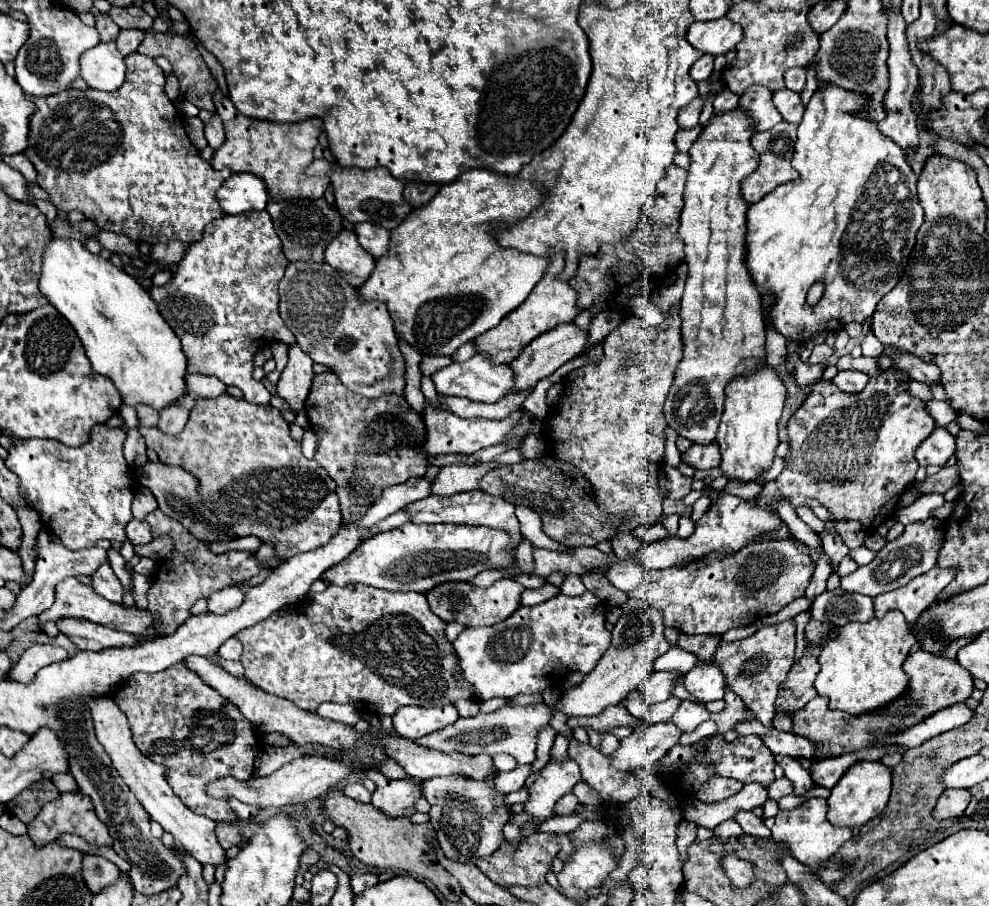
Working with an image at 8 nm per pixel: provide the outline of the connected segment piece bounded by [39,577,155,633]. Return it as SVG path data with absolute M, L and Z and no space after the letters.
M67 577L67 579L57 583L57 587L55 587L55 603L53 603L51 609L47 609L47 611L43 611L39 615L39 625L45 623L45 621L57 621L57 619L63 619L63 617L81 617L81 619L89 619L93 623L107 625L111 629L127 631L127 633L145 633L147 627L153 627L153 619L155 619L155 615L151 615L149 611L139 611L137 607L127 609L123 605L115 605L115 603L103 599L101 595L97 595L93 591L93 587L83 585L75 577Z

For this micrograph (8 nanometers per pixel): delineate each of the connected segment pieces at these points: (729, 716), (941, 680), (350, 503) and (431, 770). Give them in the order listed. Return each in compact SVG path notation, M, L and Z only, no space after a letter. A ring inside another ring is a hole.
M725 693L725 709L721 713L713 713L711 719L717 725L716 733L726 733L730 730L734 730L737 723L745 721L743 719L743 703L741 699L735 695L735 693Z
M921 649L909 653L909 657L903 661L903 671L909 675L907 691L899 699L883 705L881 709L863 715L851 715L847 711L831 711L827 705L827 697L817 695L807 703L807 707L803 707L803 711L795 711L795 715L791 715L793 733L811 739L811 743L819 745L821 757L813 759L815 763L821 763L827 757L839 757L843 753L853 753L879 745L885 735L893 735L903 727L921 723L923 719L927 719L927 715L933 715L935 711L965 701L973 691L973 677L969 675L967 669L963 669L957 661L931 655Z
M321 373L313 377L305 411L311 429L319 437L315 461L337 483L343 523L357 521L385 487L423 477L429 467L421 447L427 437L423 417L409 407L403 395L367 399L343 387L335 373Z
M383 737L381 739L385 751L389 757L393 757L395 761L399 761L403 765L403 769L407 771L407 775L415 777L415 779L431 779L431 777L449 777L449 775L461 775L461 777L469 777L469 779L487 779L491 773L495 773L495 765L493 765L493 759L489 755L481 754L475 755L475 757L469 757L469 755L463 755L463 753L441 753L441 751L431 751L431 749L425 749L425 747L417 747L415 743L403 739L403 737Z

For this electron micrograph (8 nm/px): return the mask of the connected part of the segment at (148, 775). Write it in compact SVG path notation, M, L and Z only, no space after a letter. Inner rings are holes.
M103 697L103 699L95 699L91 703L91 715L93 715L93 723L95 723L95 731L97 731L97 739L99 743L105 747L107 755L111 757L115 769L119 771L119 775L123 777L123 781L127 783L127 787L135 793L135 797L139 799L139 803L145 807L145 811L151 815L151 819L155 819L165 831L169 831L175 837L175 845L183 847L191 857L195 857L201 865L223 865L227 861L225 857L225 849L217 843L215 837L215 821L207 819L203 815L193 813L171 789L171 785L165 779L167 769L159 767L157 763L153 763L151 759L147 759L133 743L131 739L131 729L127 725L125 715L119 711L119 707L113 703L111 697Z

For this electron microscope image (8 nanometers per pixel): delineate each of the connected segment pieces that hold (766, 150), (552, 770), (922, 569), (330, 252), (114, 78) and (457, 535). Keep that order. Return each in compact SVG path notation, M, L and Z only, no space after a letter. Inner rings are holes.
M781 121L777 123L773 129L767 129L763 133L755 133L751 137L751 145L753 149L761 155L761 165L759 169L749 175L749 179L743 181L743 197L747 203L757 203L761 201L769 191L773 191L775 187L787 183L787 181L795 181L799 177L799 173L791 167L791 157L793 157L793 145L797 139L797 125L795 123L787 123Z
M573 759L563 763L549 763L541 769L541 777L529 789L529 801L525 803L525 813L535 821L521 825L521 839L539 831L539 825L553 817L553 807L561 799L573 791L575 783L581 781L579 765Z
M929 517L925 521L909 523L905 527L903 535L897 537L895 541L887 543L869 565L857 567L855 573L841 577L841 589L849 591L849 593L867 595L867 597L877 597L881 593L893 591L895 587L903 587L913 577L923 575L937 565L937 553L939 553L941 545L943 545L943 521L941 519Z
M341 231L327 245L325 261L333 269L341 271L343 277L355 287L361 287L375 269L375 259L367 251L363 251L353 231Z
M113 41L99 43L81 57L81 77L91 89L117 91L125 81L125 61Z
M407 523L403 527L377 533L361 547L357 547L343 563L337 563L337 567L331 567L323 579L333 585L347 585L347 583L363 583L387 591L419 591L425 593L433 589L435 585L447 583L447 581L471 581L475 575L479 575L485 569L501 569L515 561L515 551L521 545L523 537L517 545L513 545L513 539L503 529L491 529L491 527L473 527L473 525L415 525Z

